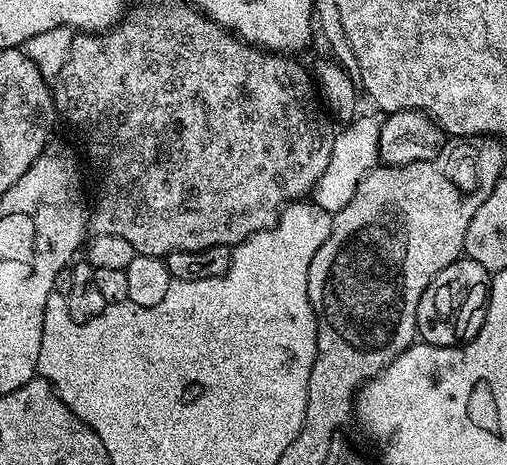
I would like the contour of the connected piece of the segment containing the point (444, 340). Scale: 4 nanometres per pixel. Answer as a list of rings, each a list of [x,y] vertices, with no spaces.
[[[469,259],[453,261],[435,275],[418,304],[417,336],[428,345],[465,345],[480,331],[486,317],[491,274]]]

